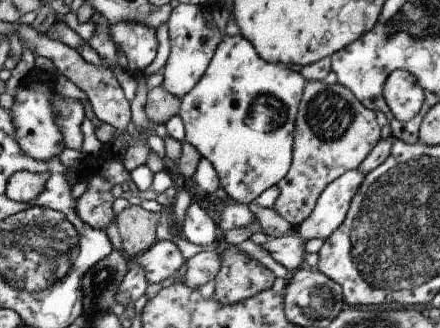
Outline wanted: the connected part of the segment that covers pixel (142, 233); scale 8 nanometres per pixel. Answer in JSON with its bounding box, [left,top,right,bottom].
[115,205,161,258]

